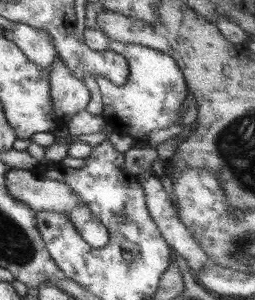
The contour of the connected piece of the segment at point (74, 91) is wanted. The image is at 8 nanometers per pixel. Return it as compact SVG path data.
M57 56L47 71L55 115L59 119L69 120L73 115L85 110L91 102L91 92L84 81L71 74L65 61Z

